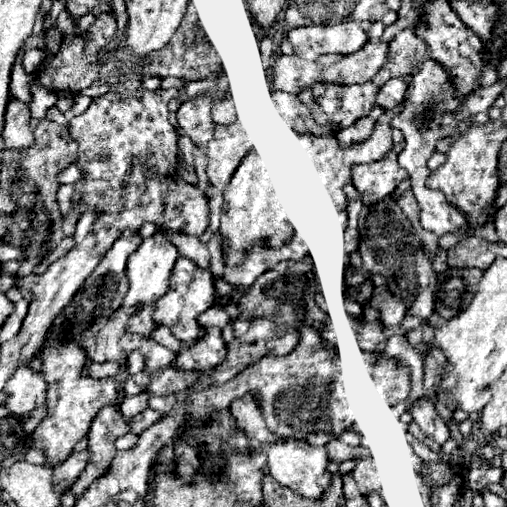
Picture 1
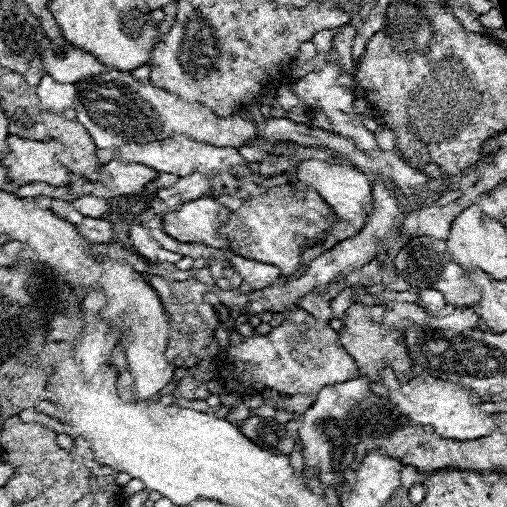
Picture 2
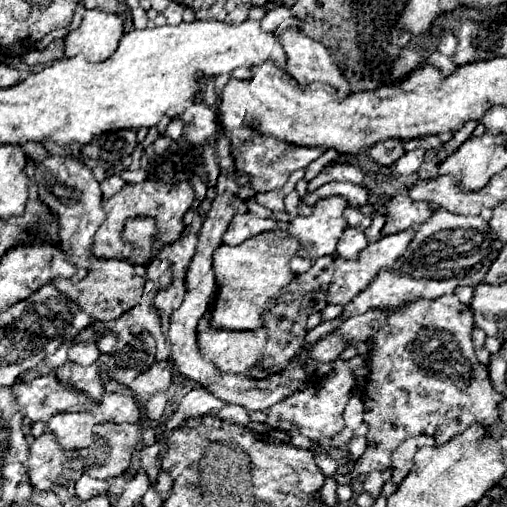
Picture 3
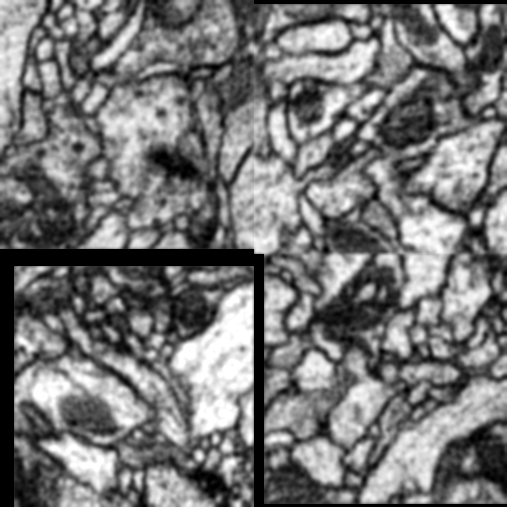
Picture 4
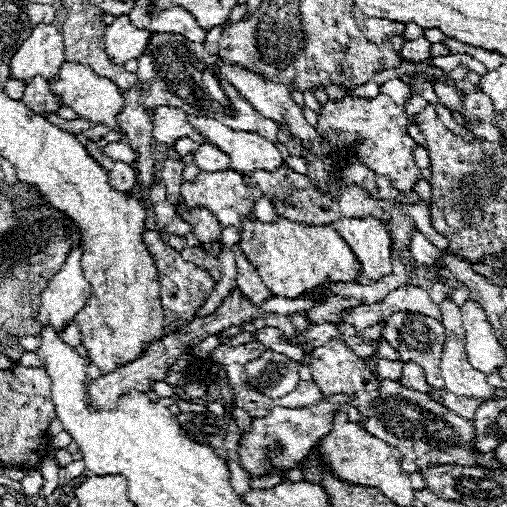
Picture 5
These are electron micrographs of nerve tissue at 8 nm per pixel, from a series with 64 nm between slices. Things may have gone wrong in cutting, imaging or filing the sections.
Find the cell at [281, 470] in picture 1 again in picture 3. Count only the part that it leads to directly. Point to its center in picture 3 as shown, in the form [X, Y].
[307, 59]

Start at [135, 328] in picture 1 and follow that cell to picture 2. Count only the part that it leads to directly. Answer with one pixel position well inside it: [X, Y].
[194, 187]

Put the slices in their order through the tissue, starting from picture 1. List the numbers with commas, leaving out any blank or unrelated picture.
1, 4, 5, 3, 2

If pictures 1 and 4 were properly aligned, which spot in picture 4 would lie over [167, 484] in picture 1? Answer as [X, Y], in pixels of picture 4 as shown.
[449, 471]

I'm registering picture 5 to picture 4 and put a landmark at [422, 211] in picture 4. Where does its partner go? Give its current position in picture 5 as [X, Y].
[307, 426]

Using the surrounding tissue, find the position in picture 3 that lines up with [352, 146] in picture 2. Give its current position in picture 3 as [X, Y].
[262, 387]

